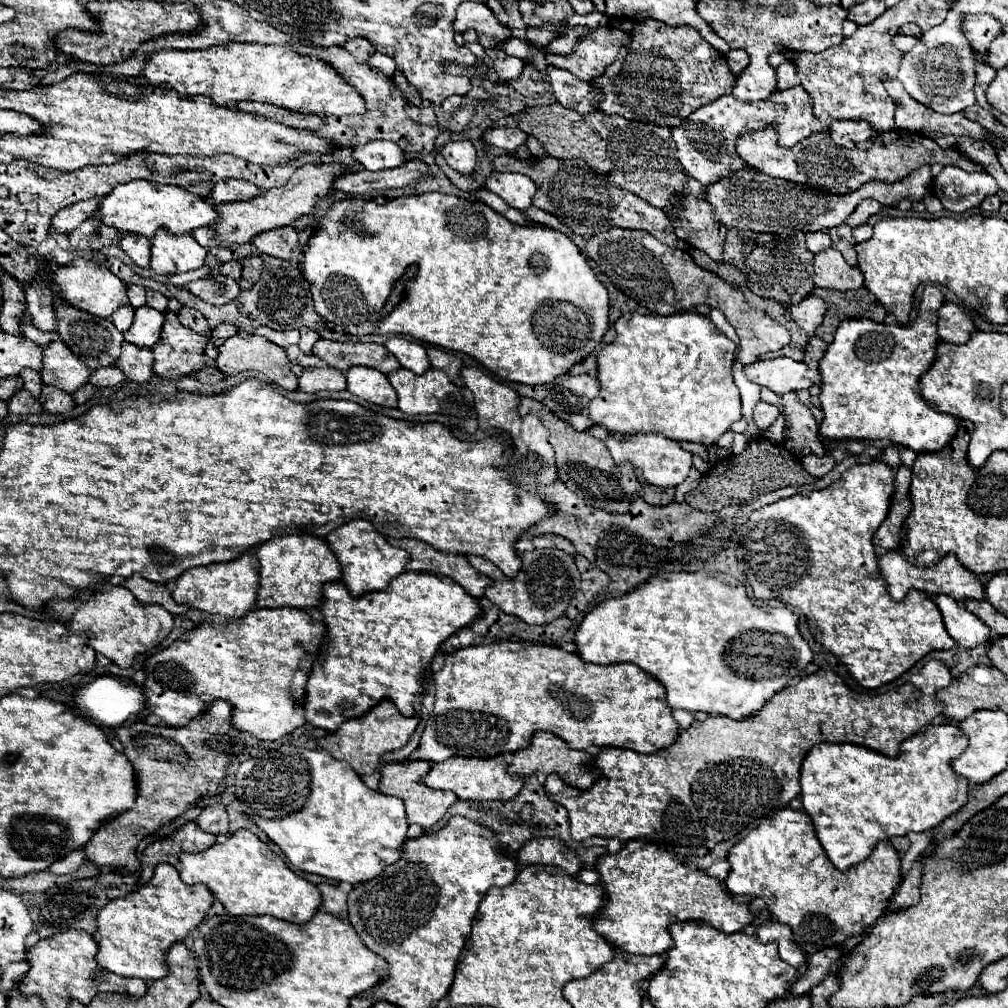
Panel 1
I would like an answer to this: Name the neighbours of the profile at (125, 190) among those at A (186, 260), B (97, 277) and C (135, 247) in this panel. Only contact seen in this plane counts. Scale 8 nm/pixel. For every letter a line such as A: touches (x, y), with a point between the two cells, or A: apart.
A: touches (169, 232)
B: apart
C: touches (138, 234)

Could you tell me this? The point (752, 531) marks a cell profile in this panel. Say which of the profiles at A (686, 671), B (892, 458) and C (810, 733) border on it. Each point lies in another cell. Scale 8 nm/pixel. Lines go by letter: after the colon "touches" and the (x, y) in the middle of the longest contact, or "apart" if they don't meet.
A: touches (793, 609)
B: touches (884, 463)
C: touches (867, 688)

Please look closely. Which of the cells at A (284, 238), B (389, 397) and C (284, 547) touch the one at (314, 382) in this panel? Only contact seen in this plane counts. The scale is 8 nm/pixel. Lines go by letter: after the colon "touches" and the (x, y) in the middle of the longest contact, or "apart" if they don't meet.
A: apart
B: touches (346, 380)
C: apart

